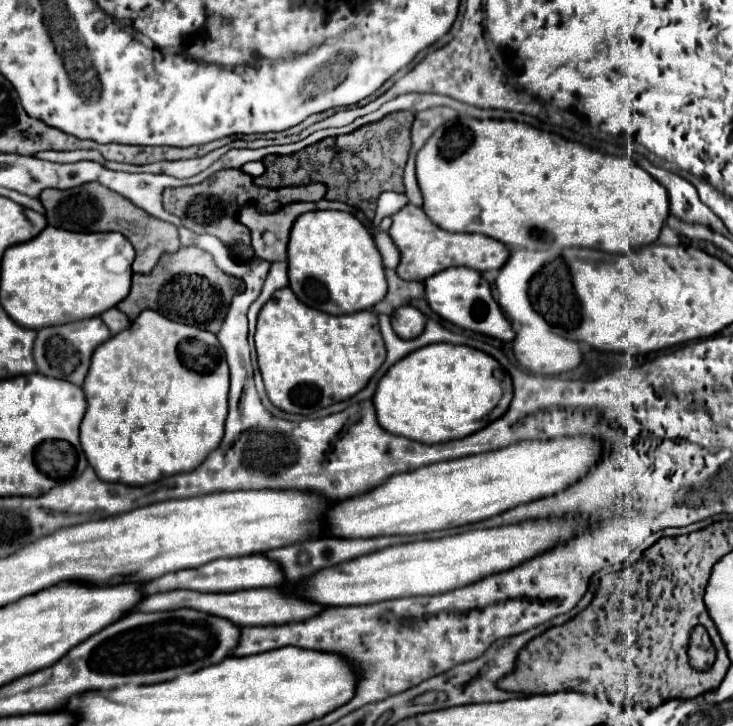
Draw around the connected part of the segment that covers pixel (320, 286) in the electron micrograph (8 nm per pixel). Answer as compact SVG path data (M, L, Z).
M336 210L304 212L296 218L288 242L288 278L300 302L328 314L370 310L386 294L384 266L372 240L372 228Z

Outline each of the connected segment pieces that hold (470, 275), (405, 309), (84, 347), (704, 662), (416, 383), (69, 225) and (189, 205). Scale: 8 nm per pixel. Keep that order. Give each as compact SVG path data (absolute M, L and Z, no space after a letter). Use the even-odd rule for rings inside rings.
M448 268L446 272L438 272L438 276L430 276L430 280L424 280L424 288L426 288L426 300L430 308L440 318L464 330L486 334L502 342L510 342L514 338L510 320L502 314L500 306L494 302L490 286L480 272L474 272L470 268Z
M402 306L402 308L394 310L390 320L392 320L394 332L404 340L416 338L424 330L424 316L420 310L416 310L412 306Z
M88 318L88 320L78 320L78 322L70 322L70 324L62 324L62 326L48 326L48 328L40 328L36 342L34 342L34 362L40 374L44 376L52 376L58 380L68 380L72 384L82 384L90 366L90 358L92 352L110 338L110 330L106 328L106 324L102 324L102 320L96 318Z
M696 626L690 634L688 656L690 656L690 666L698 668L698 670L710 668L716 658L716 652L714 652L714 646L708 638L708 632L702 626Z
M428 344L398 360L380 378L372 400L386 432L438 444L466 438L500 418L512 400L512 382L492 356L476 348Z
M98 182L82 184L70 190L50 188L40 194L40 200L46 208L46 218L50 226L74 230L74 232L120 232L124 234L136 250L136 260L132 264L134 272L148 274L162 254L172 254L172 252L178 252L180 248L178 228L174 224L152 218L150 214L142 212L138 206L128 202L124 196L118 196L116 192L104 188Z
M220 170L214 178L182 188L166 188L164 190L164 208L178 216L182 224L196 234L212 234L218 236L224 244L228 244L236 258L250 260L254 250L250 246L250 232L244 224L240 224L238 216L244 206L254 206L258 212L276 212L292 202L316 202L326 194L324 184L308 184L308 186L290 186L290 188L260 188L252 182L242 170Z

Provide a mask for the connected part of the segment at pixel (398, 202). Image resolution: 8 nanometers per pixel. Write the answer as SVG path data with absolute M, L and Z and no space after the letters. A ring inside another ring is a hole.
M393 191L381 193L380 198L378 198L378 210L376 210L376 218L374 220L382 220L384 216L390 216L390 214L398 212L407 203L408 198L404 193Z

